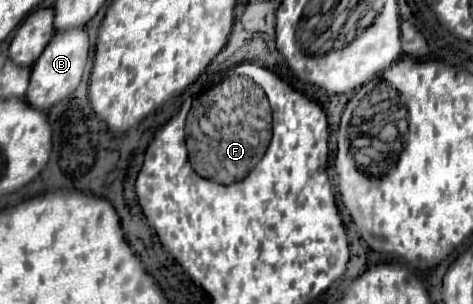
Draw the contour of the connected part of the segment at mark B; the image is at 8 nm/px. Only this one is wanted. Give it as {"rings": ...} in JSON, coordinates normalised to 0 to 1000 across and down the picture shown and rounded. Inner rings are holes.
{"rings":[[[167,89],[167,95],[142,95],[133,109],[116,109],[108,141],[95,155],[95,168],[87,174],[87,188],[74,201],[66,227],[66,266],[53,313],[57,345],[82,365],[104,365],[112,345],[146,319],[171,273],[180,207],[184,207],[184,174],[188,174],[188,122],[180,95]]]}

